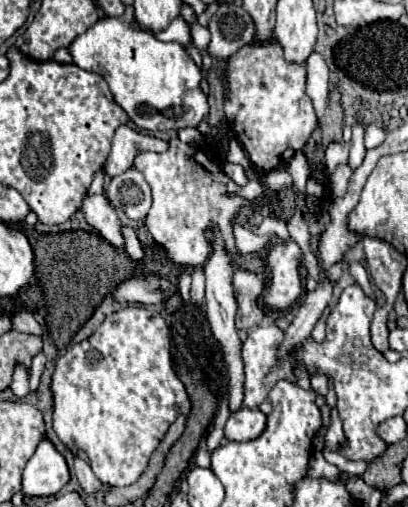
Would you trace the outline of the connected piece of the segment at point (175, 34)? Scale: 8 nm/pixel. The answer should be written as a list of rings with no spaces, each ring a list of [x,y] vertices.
[[[177,16],[165,30],[153,32],[153,34],[155,34],[157,40],[163,40],[163,42],[179,42],[189,52],[189,56],[195,60],[195,64],[199,68],[203,66],[201,52],[199,52],[199,48],[191,40],[191,26],[189,26],[189,22],[183,16]]]

